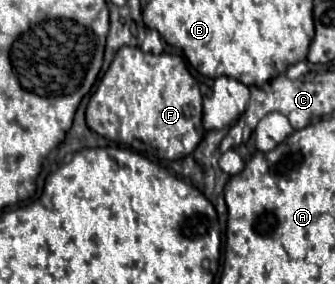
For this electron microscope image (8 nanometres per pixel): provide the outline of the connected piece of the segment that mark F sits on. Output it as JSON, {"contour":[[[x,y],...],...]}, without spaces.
{"contour":[[[124,46],[112,60],[108,74],[90,96],[88,126],[100,136],[124,144],[140,154],[150,152],[160,160],[180,160],[192,154],[206,130],[202,126],[200,86],[176,54],[146,54]]]}

